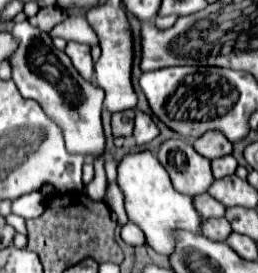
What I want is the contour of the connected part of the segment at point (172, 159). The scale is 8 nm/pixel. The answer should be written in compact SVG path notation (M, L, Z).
M181 138L165 140L157 154L163 168L169 172L171 182L177 192L187 196L197 196L207 192L215 180L211 174L209 160L193 150L193 146Z

